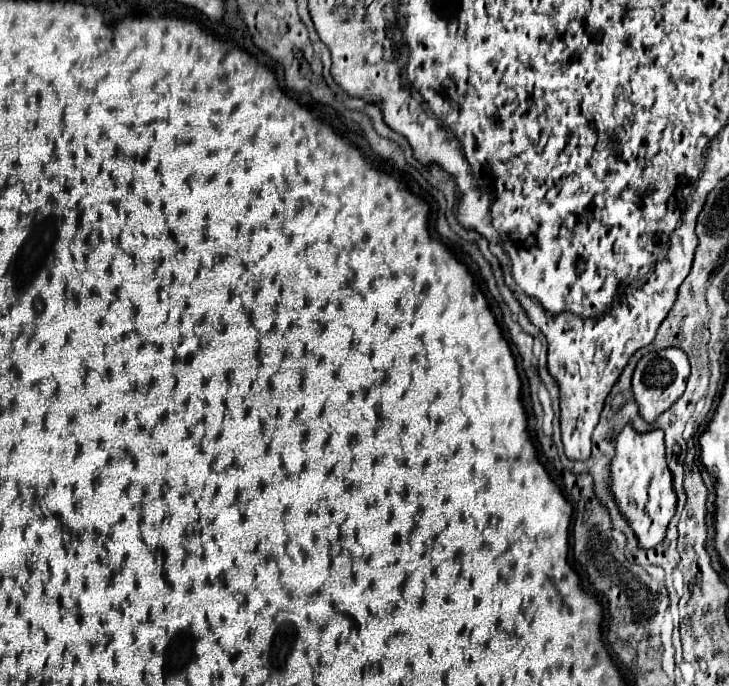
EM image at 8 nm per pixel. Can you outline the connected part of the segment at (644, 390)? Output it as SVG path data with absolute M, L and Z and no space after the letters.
M668 347L668 349L656 351L656 353L644 355L638 361L636 371L632 375L632 393L638 403L640 417L646 423L652 423L660 413L664 413L684 393L688 375L690 375L690 365L688 365L686 353L678 347Z

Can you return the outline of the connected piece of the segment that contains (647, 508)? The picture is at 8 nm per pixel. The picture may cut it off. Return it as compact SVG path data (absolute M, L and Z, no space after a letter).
M626 425L616 439L616 457L612 461L612 491L618 501L620 513L630 521L638 535L640 547L654 549L666 539L668 525L676 513L676 491L674 479L666 465L664 453L664 431L654 429L648 433L636 433Z

